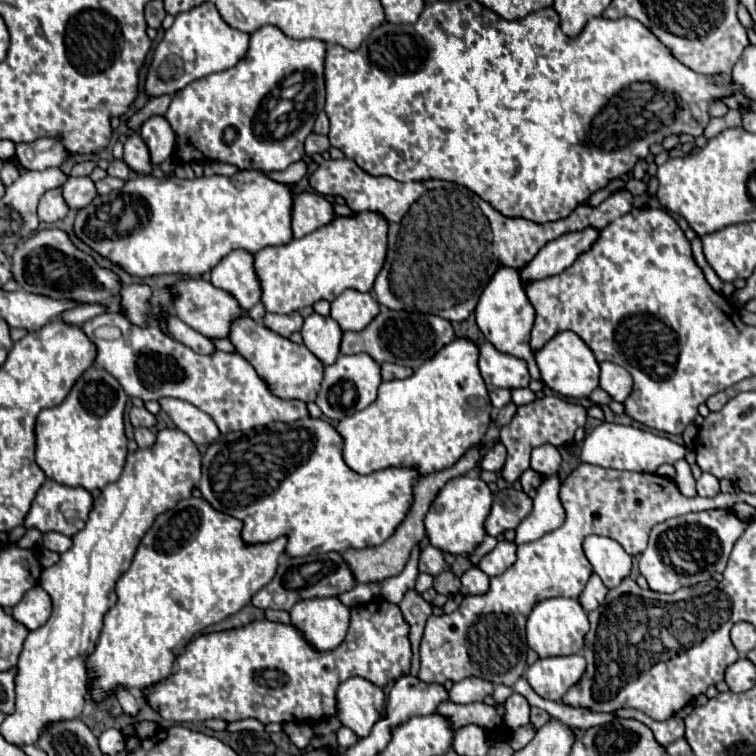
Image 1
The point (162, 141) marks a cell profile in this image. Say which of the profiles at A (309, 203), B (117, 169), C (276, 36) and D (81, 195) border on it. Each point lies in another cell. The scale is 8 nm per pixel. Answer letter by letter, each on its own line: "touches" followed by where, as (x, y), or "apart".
A: apart
B: apart
C: touches (173, 134)
D: apart

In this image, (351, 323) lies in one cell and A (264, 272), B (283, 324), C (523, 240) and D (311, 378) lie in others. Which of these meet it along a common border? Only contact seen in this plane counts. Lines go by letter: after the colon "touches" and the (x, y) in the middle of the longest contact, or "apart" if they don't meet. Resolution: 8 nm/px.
A: touches (351, 288)
B: apart
C: touches (376, 298)
D: apart

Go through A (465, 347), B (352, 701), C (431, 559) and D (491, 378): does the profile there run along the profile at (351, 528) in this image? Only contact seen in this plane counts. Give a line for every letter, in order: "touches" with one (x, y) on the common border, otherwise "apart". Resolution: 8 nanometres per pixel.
A: touches (373, 471)
B: apart
C: apart
D: apart

